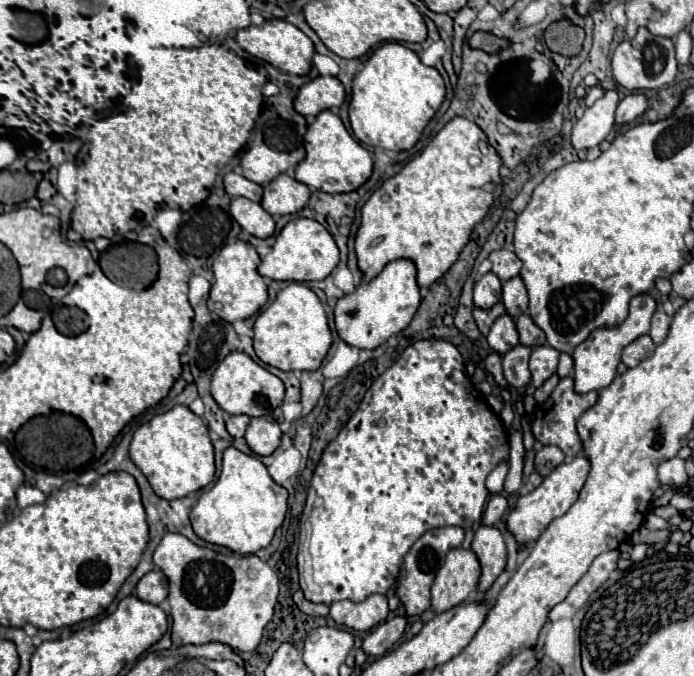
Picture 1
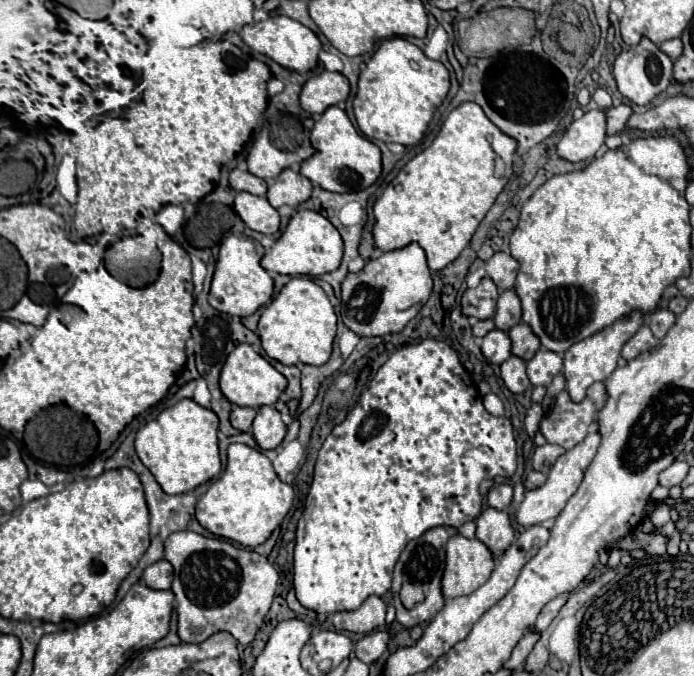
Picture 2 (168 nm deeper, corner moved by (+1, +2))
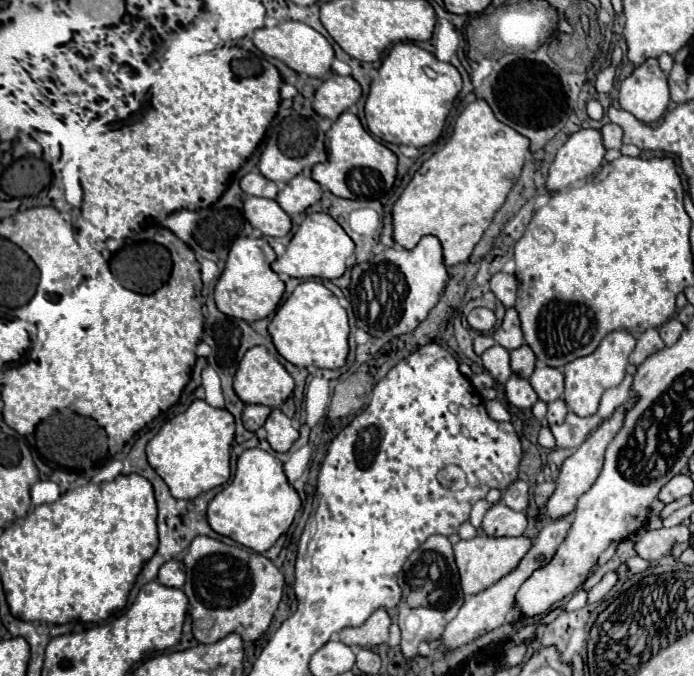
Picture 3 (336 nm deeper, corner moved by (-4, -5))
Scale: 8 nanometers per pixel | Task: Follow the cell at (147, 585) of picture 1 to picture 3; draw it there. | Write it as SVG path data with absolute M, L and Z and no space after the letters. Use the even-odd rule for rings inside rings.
M176 559L164 563L164 565L160 567L158 577L156 577L156 581L158 581L160 585L176 587L176 589L180 589L180 587L184 585L184 579L186 579L184 565L182 565L182 561L176 561Z

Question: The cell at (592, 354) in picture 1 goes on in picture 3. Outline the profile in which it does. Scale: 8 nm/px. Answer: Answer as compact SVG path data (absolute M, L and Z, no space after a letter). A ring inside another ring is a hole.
M620 329L620 331L612 331L608 333L602 343L596 347L594 353L574 359L572 363L568 363L564 367L564 377L566 377L566 393L564 393L564 401L568 405L568 409L572 409L576 415L580 417L590 417L598 411L598 403L600 403L600 395L622 383L624 375L626 375L626 365L628 365L628 355L632 353L636 345L636 339L630 331Z

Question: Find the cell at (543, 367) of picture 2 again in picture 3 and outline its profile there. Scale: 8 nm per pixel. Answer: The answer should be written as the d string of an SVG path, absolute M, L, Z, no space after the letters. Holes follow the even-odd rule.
M538 367L532 373L530 383L532 383L534 391L538 393L538 399L542 399L546 403L560 399L564 393L564 375L556 367Z

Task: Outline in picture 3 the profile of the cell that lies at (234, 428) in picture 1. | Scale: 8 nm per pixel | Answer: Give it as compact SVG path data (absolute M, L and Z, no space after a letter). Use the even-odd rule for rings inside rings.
M246 405L244 411L242 411L242 423L248 431L258 431L266 417L270 413L270 407L264 407L264 405Z

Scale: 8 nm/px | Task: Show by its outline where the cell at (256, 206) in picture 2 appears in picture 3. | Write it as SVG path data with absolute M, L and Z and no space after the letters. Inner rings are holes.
M248 197L244 201L244 217L266 237L284 237L292 227L290 217L274 199Z

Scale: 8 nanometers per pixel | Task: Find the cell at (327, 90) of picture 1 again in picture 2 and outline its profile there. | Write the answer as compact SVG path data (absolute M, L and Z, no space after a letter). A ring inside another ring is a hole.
M321 72L305 82L301 104L311 114L323 114L329 106L347 100L349 90L349 80L341 72Z

